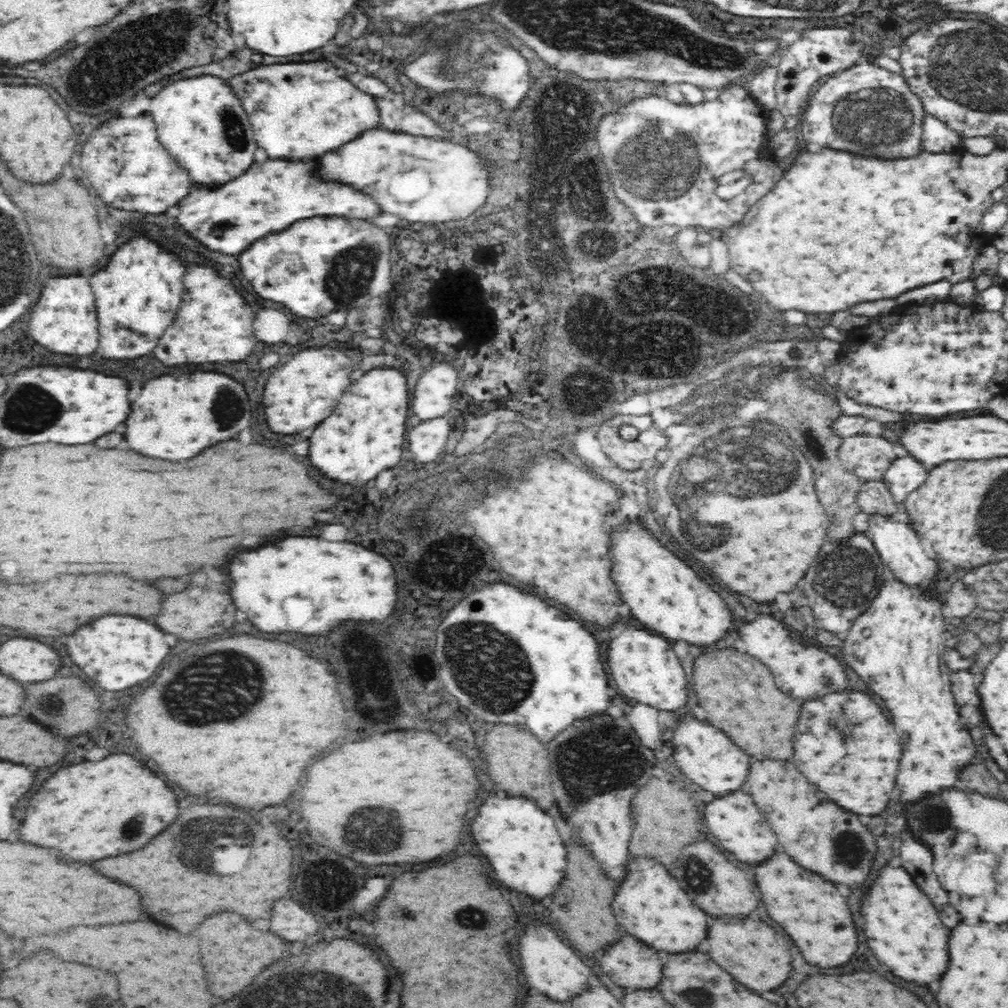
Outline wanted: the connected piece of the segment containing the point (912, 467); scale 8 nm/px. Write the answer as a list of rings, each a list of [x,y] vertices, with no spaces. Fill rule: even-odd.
[[[913,455],[897,457],[884,473],[882,481],[892,493],[897,503],[903,503],[910,492],[916,490],[928,476],[925,465],[922,466]]]

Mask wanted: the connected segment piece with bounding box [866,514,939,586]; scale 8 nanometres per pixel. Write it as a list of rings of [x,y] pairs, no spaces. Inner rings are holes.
[[[871,514],[869,516],[869,525],[866,535],[872,539],[874,547],[878,551],[880,558],[888,564],[888,568],[894,572],[894,576],[902,582],[912,584],[930,584],[938,581],[938,568],[936,562],[930,560],[917,532],[910,523],[896,523],[893,514]]]

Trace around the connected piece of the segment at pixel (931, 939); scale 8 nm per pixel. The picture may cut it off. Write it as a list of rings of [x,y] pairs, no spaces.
[[[884,866],[870,890],[864,892],[860,912],[866,920],[864,932],[868,946],[874,950],[876,958],[884,962],[896,976],[904,980],[916,980],[918,984],[930,984],[944,974],[948,964],[950,928],[940,922],[930,898],[920,892],[904,868]]]

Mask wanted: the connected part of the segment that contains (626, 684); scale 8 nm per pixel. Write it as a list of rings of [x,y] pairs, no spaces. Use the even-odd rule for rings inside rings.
[[[628,626],[618,638],[612,638],[608,648],[608,674],[614,678],[618,690],[628,698],[646,702],[658,710],[676,710],[686,704],[686,678],[680,660],[672,652],[672,646],[646,630]],[[682,692],[684,696],[678,694]]]

